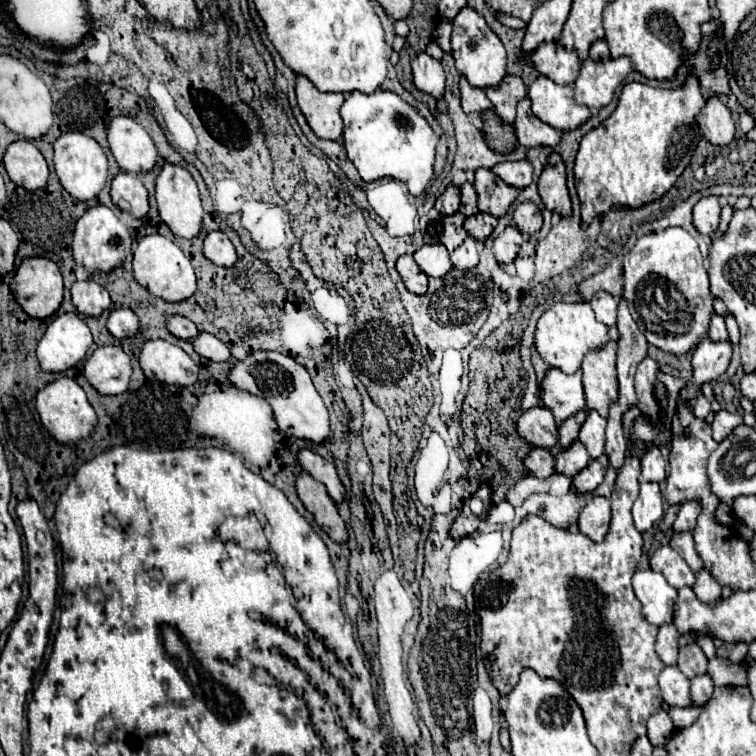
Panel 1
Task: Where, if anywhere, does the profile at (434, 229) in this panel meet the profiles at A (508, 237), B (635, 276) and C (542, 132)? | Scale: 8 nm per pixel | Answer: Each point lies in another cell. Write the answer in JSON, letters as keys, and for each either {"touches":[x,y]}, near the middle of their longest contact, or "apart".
{"A":"apart","B":"apart","C":"apart"}

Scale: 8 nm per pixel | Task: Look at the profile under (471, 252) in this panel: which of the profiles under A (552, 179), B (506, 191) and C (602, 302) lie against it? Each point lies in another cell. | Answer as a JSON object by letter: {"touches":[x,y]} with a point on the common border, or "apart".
{"A":"apart","B":"apart","C":"apart"}

